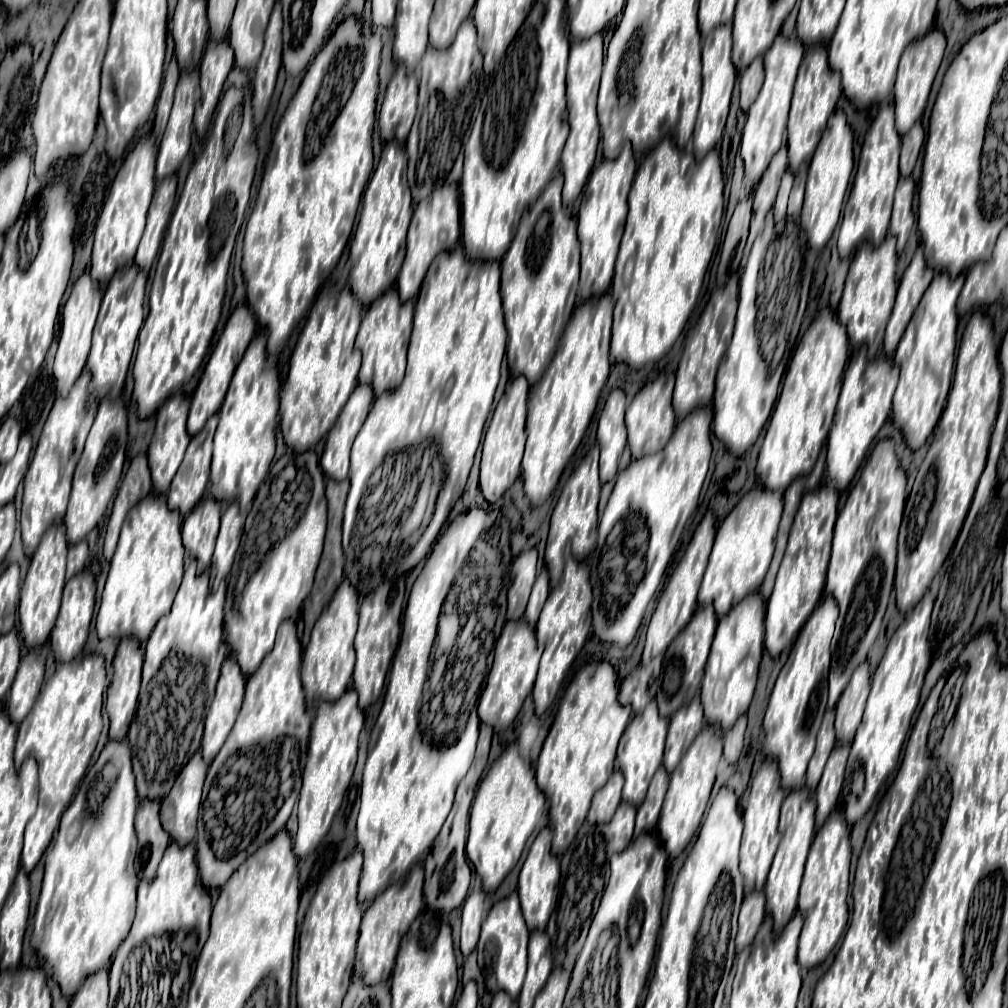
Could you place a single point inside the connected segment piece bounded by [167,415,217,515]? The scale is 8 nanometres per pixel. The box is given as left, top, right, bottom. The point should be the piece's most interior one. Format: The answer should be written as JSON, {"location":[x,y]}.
{"location":[187,487]}

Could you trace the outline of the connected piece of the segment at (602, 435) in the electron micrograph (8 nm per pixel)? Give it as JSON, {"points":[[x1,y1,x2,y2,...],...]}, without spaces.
{"points":[[613,389,605,401,605,407,597,425,597,441,601,447,601,481,609,481,617,475,617,463,627,443,625,433,625,393,621,389]]}

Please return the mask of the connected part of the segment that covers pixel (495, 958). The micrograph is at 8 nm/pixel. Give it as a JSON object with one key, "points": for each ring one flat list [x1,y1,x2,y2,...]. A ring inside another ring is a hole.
{"points":[[513,891,511,895,503,897,489,909,489,915,481,925,477,959,489,991,495,993,497,989,503,989,511,997,519,997,519,991,525,979,525,969,527,969,527,941,529,941,529,929,521,915,519,897]]}

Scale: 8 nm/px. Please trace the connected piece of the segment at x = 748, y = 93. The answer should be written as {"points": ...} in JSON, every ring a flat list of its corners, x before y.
{"points":[[755,57,755,61,743,71,739,81,739,103,743,111,747,111,753,99,757,97,761,83,763,83,763,57]]}

